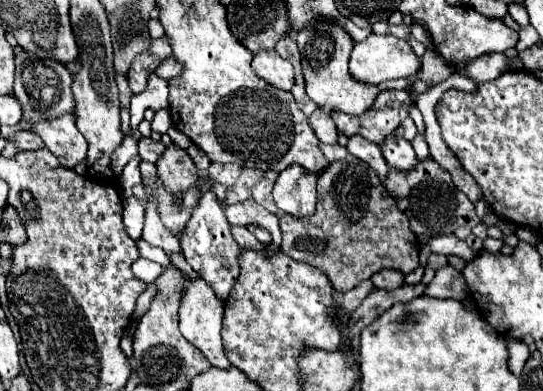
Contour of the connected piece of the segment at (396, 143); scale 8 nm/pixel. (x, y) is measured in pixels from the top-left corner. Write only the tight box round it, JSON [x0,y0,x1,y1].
[380,135,418,171]

